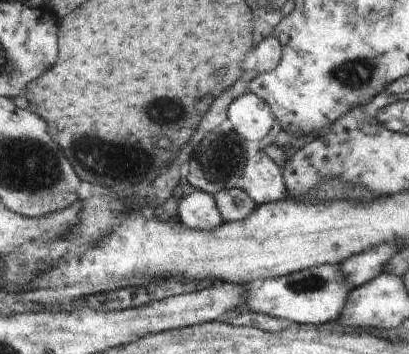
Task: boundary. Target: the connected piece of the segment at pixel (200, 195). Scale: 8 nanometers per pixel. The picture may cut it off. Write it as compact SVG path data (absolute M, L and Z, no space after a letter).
M200 190L181 199L178 215L182 225L195 231L215 231L224 225L216 197Z

